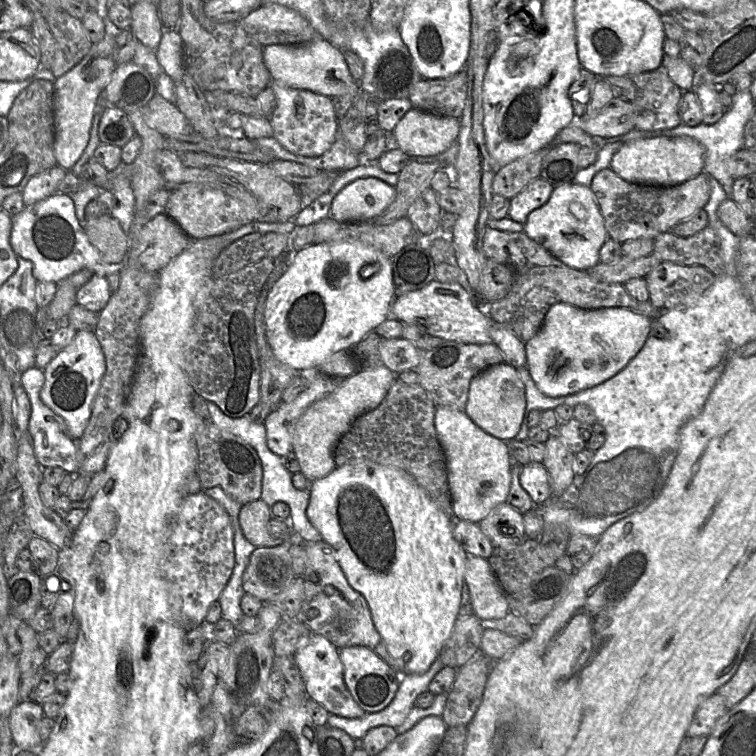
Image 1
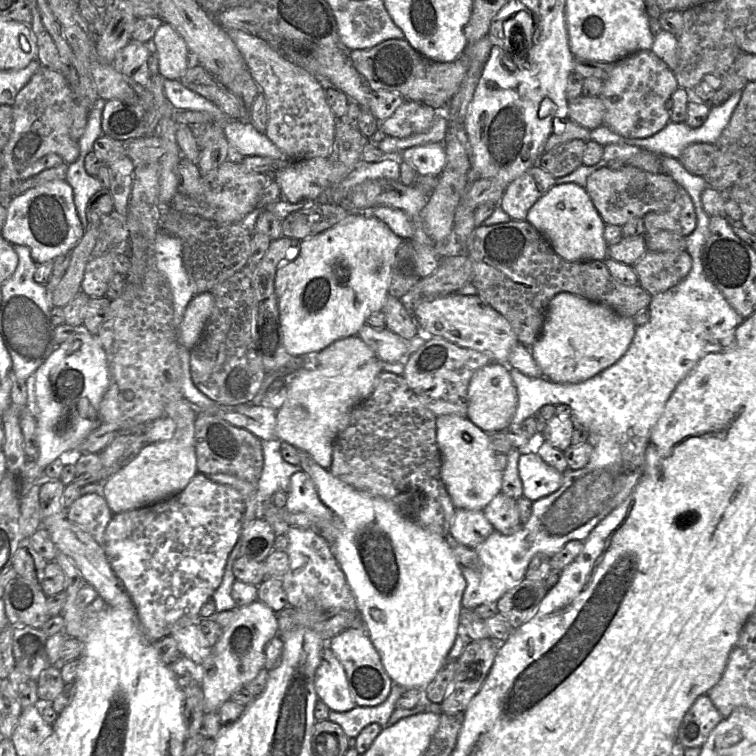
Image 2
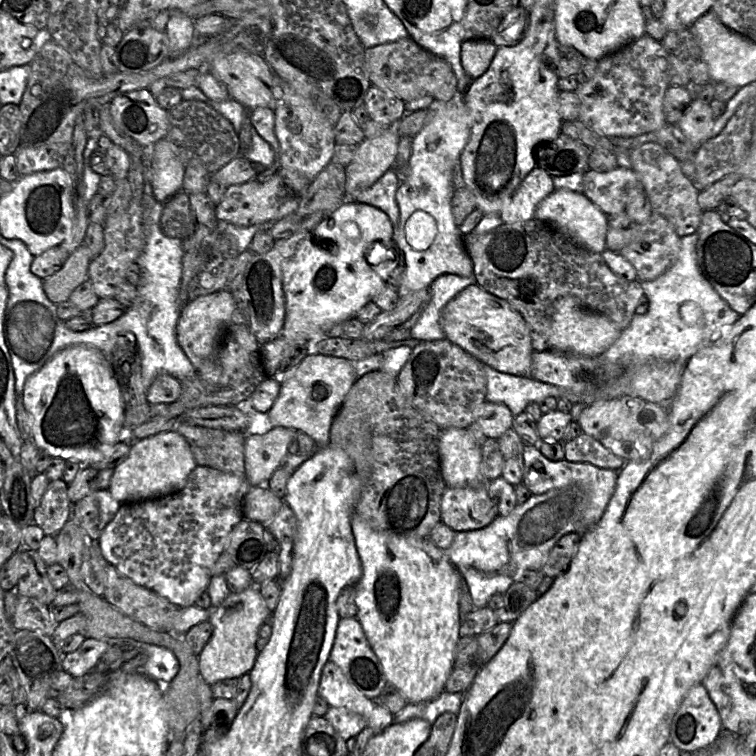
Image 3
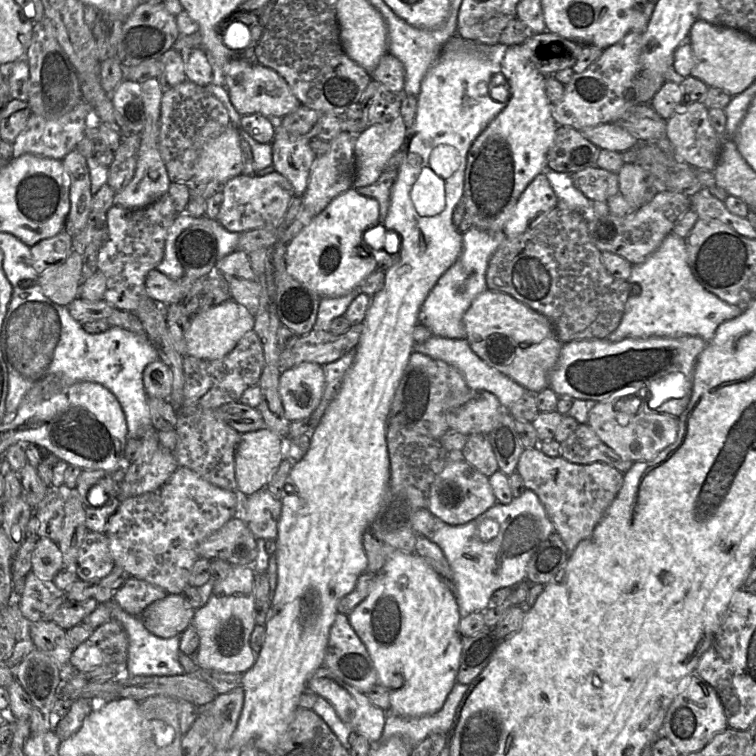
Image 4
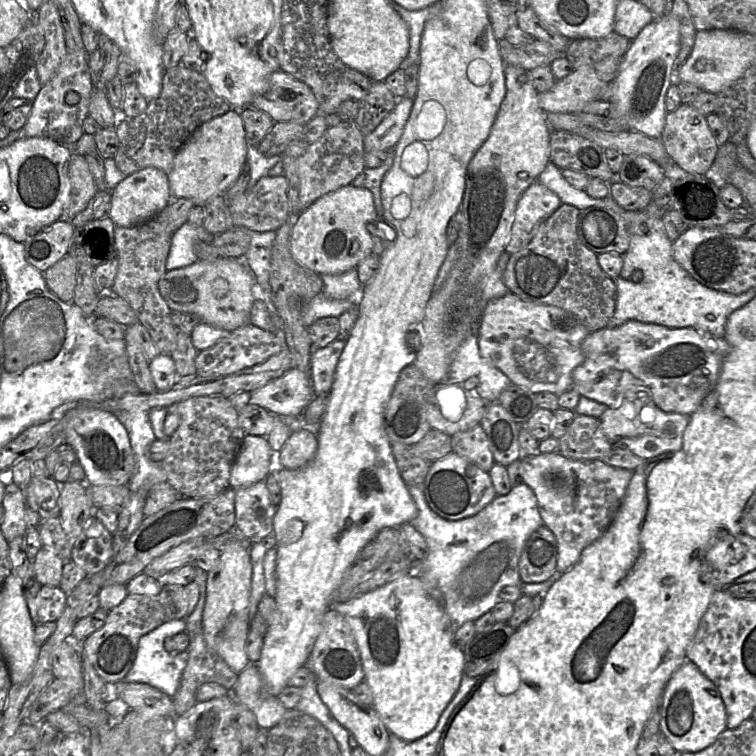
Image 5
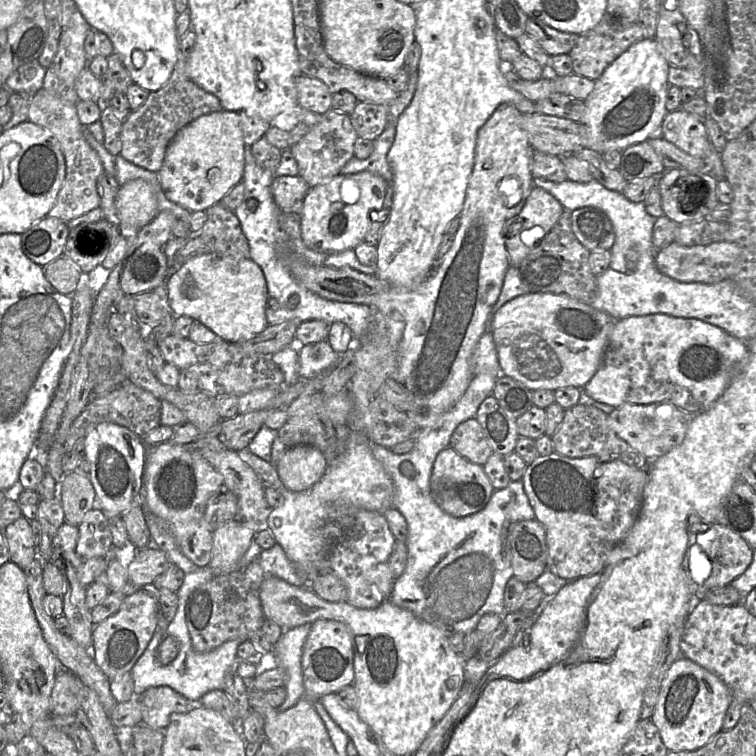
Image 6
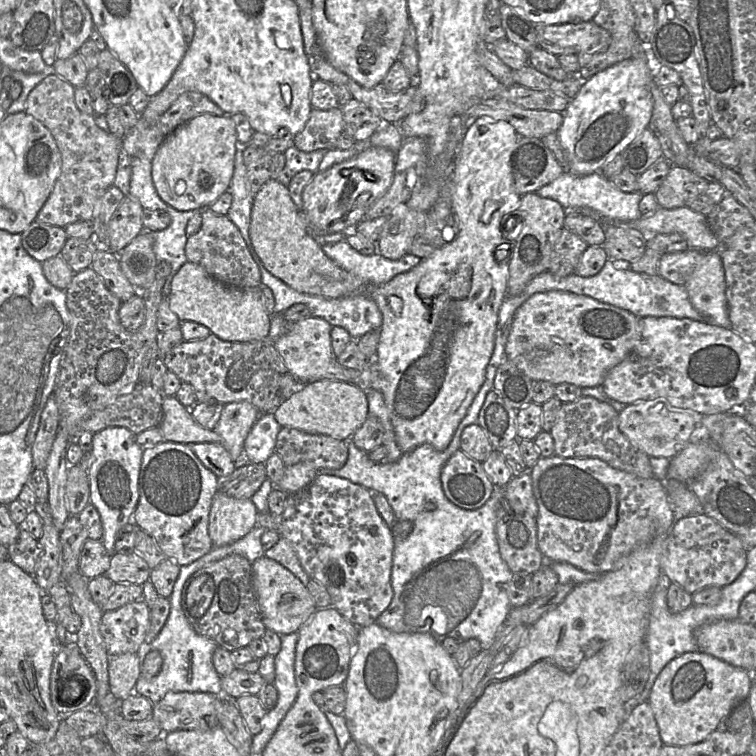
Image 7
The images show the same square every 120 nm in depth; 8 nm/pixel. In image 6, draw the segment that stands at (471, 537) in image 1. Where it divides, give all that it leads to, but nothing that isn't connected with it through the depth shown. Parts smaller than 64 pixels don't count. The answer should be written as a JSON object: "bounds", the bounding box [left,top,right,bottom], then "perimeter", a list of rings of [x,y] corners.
{"bounds":[430,447,495,517],"perimeter":[[[447,447],[437,455],[430,478],[430,488],[431,496],[438,506],[454,517],[464,517],[481,511],[495,490],[483,466],[465,459],[452,447]]]}

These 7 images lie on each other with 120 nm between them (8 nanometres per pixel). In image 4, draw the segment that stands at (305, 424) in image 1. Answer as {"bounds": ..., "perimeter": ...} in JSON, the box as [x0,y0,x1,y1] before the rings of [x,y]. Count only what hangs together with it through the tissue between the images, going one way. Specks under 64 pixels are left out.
{"bounds":[279,362,325,420],"perimeter":[[[302,362],[283,370],[279,378],[279,395],[286,418],[295,420],[308,418],[319,405],[325,387],[323,366],[315,362]]]}

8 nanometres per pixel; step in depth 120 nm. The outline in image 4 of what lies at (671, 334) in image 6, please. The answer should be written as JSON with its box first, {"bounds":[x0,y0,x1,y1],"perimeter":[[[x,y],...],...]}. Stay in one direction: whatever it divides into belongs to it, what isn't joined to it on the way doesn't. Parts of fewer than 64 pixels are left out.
{"bounds":[549,336,707,418],"perimeter":[[[699,336],[626,338],[619,342],[608,339],[571,341],[561,348],[557,364],[549,375],[549,388],[559,397],[595,402],[620,395],[639,396],[647,401],[652,410],[678,418],[689,404],[695,364],[706,345],[707,342]]]}

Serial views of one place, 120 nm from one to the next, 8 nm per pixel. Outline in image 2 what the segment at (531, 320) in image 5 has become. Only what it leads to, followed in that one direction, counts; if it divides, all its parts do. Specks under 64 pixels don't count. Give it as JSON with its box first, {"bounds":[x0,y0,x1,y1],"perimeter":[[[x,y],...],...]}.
{"bounds":[413,293,519,363],"perimeter":[[[450,293],[425,299],[413,311],[418,325],[433,337],[441,337],[461,347],[489,353],[494,362],[507,363],[512,348],[519,342],[508,320],[484,303],[478,295]]]}

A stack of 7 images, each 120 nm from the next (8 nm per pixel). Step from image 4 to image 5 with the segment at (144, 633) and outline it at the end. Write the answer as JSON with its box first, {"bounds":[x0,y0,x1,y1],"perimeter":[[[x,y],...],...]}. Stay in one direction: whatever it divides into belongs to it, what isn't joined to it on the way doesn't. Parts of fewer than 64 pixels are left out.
{"bounds":[124,619,187,698],"perimeter":[[[186,619],[165,621],[162,625],[143,635],[139,639],[135,660],[124,681],[128,683],[144,683],[164,692],[171,698],[177,692],[182,673],[187,663],[187,652],[172,656],[164,648],[164,641],[168,637],[186,630]]]}

